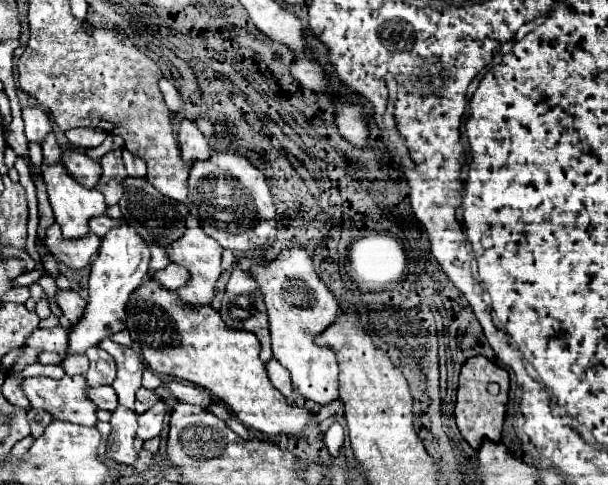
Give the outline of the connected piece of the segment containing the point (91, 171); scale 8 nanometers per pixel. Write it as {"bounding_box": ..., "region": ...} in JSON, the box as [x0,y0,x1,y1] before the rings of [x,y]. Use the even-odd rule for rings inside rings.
{"bounding_box":[61,150,103,188],"region":[[[67,150],[67,152],[63,152],[61,162],[63,162],[65,168],[69,170],[69,174],[71,174],[79,184],[83,184],[85,188],[97,186],[101,174],[103,174],[101,162],[91,160],[87,154],[83,154],[83,152],[79,152],[79,150]]]}

